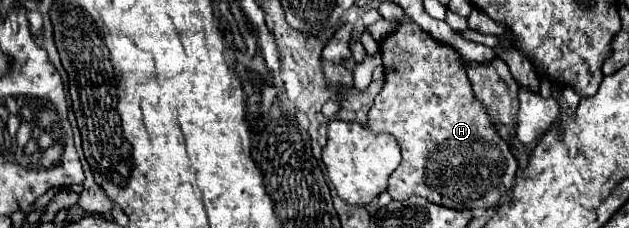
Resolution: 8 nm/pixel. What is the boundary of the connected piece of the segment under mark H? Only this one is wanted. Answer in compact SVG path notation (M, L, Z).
M404 16L398 26L394 28L392 34L388 34L386 38L382 38L380 42L380 54L382 54L382 62L384 62L384 88L382 92L374 98L374 104L368 112L368 128L372 132L386 132L390 136L396 138L400 150L402 150L402 162L400 166L392 172L390 176L390 184L388 184L388 194L392 196L392 200L408 200L412 196L422 196L434 204L440 204L440 206L446 206L446 208L458 208L458 210L476 210L476 208L492 208L496 206L502 196L512 188L514 180L516 180L516 172L518 172L518 160L516 156L512 154L510 146L496 134L494 128L490 128L488 124L488 116L484 112L484 106L474 98L474 92L472 92L472 84L466 76L466 64L460 62L460 54L454 50L454 48L448 48L446 44L434 40L426 30L422 30L416 22L412 22L408 16Z

